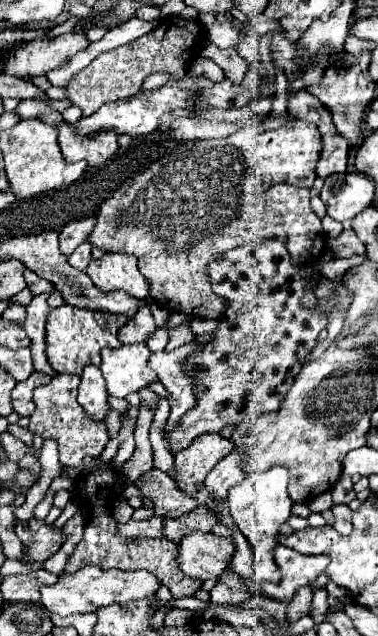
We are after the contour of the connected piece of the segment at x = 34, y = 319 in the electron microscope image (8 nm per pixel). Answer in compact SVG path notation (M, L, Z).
M42 292L38 296L32 298L32 302L26 306L26 322L24 322L24 330L28 334L28 338L32 340L32 362L34 362L34 370L36 372L44 372L54 376L56 372L52 370L52 366L46 362L46 354L44 354L44 334L46 334L46 318L50 314L50 306L46 304L46 298L50 296L50 292Z

